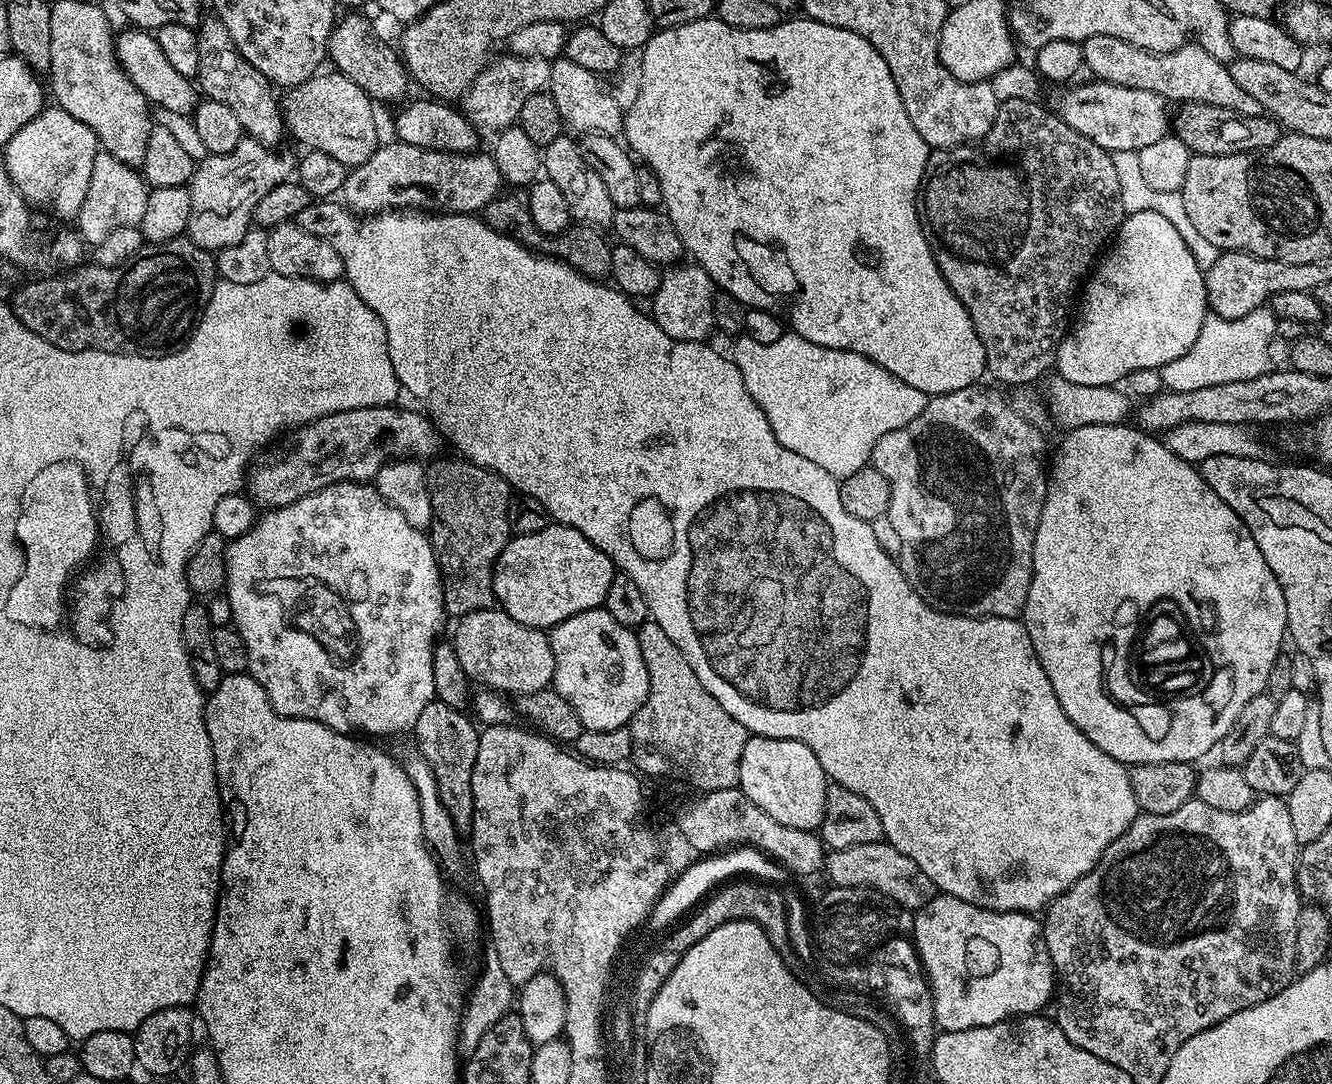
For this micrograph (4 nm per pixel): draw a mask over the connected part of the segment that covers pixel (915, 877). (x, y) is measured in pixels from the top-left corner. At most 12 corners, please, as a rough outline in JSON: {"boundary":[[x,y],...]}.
{"boundary":[[887,842],[827,853],[837,888],[876,888],[919,910],[938,889]]}

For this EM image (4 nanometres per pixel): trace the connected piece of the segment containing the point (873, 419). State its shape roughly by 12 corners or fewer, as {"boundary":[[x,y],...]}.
{"boundary":[[741,335],[774,438],[845,480],[930,399],[862,354]]}

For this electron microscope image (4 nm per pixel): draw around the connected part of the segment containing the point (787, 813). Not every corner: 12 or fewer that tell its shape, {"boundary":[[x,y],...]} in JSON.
{"boundary":[[749,735],[741,792],[816,832],[829,779],[801,740]]}

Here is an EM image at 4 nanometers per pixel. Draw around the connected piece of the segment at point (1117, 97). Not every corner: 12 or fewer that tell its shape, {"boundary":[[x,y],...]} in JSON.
{"boundary":[[1077,83],[1054,105],[1111,153],[1169,135],[1170,104],[1150,90]]}

